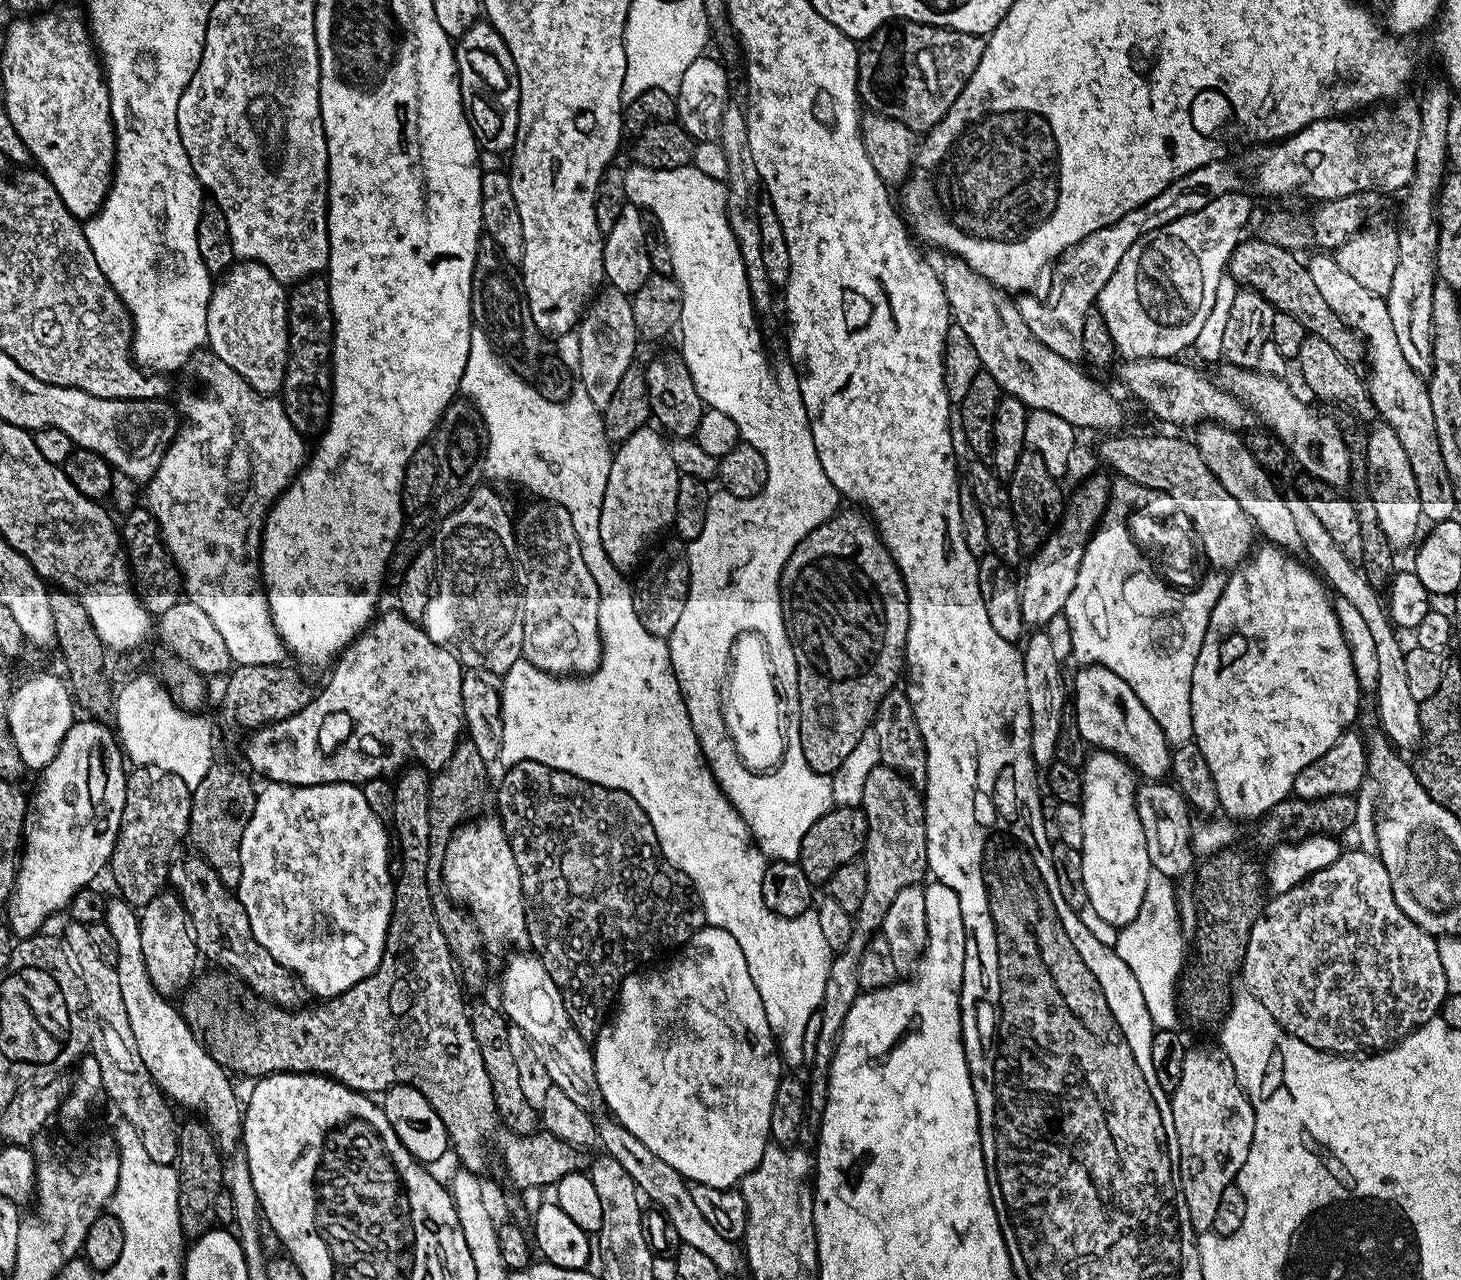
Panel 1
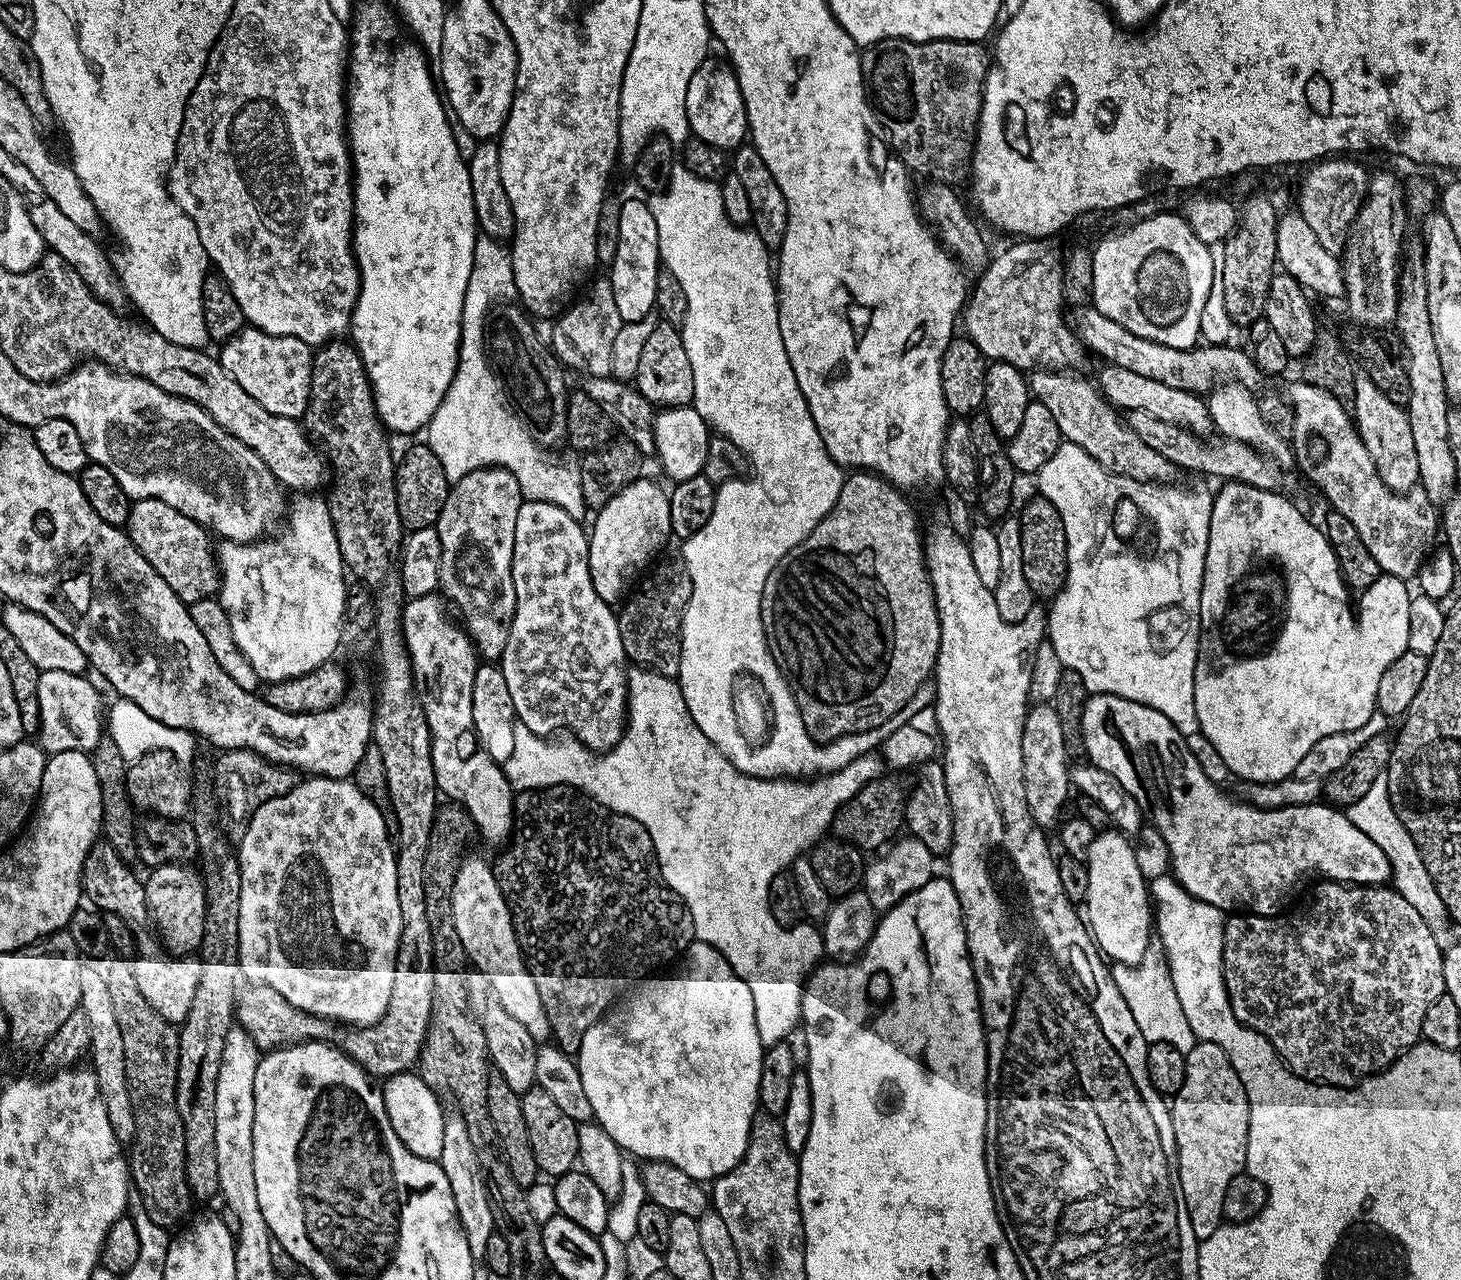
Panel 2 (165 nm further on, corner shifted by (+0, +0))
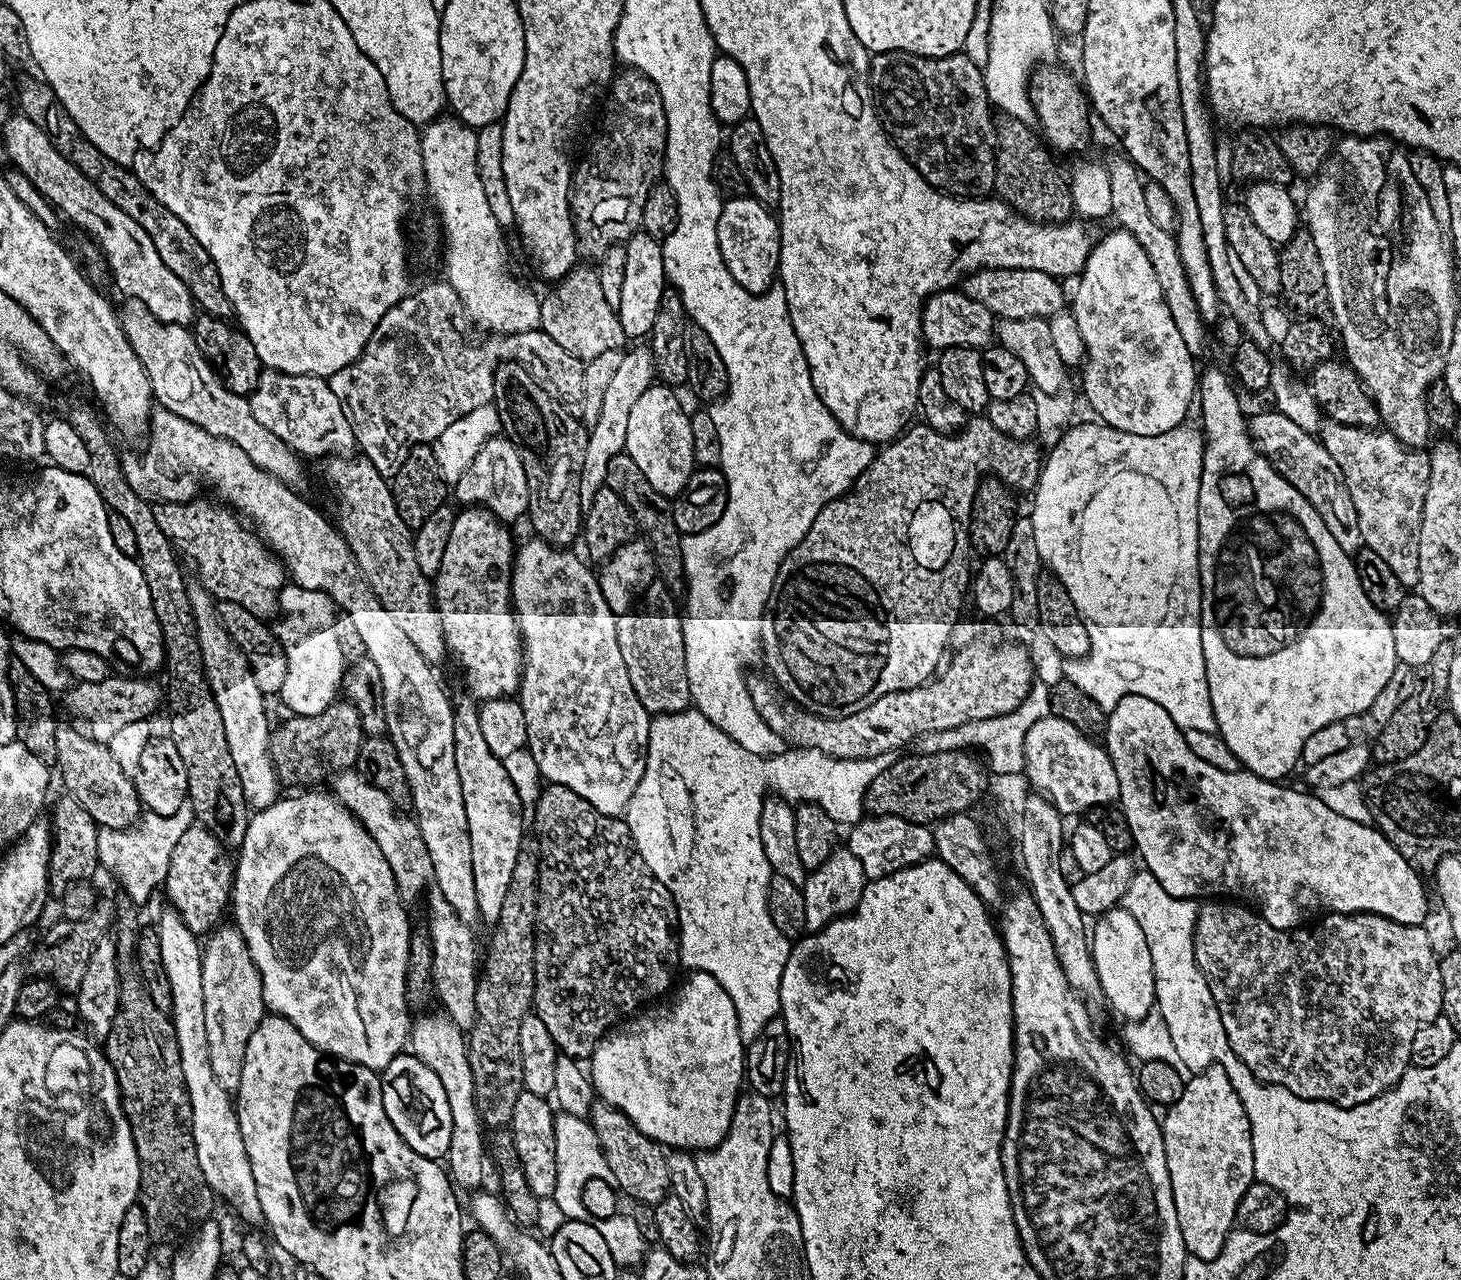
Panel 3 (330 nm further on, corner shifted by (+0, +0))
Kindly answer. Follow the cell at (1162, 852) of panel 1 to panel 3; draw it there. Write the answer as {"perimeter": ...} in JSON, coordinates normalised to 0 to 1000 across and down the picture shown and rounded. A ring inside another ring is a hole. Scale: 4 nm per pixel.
{"perimeter":[[[719,558],[709,564],[702,573],[701,603],[704,613],[711,621],[717,623],[727,636],[740,636],[746,630],[761,630],[767,623],[765,605],[755,580],[741,575],[732,564]]]}

